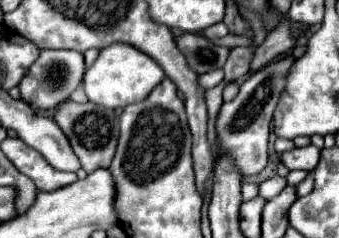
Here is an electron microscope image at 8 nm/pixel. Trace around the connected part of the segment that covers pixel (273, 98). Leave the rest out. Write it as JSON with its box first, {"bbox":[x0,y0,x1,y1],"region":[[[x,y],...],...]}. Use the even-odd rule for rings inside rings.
{"bbox":[217,58,293,176],"region":[[[283,58],[279,62],[271,62],[263,70],[249,74],[245,82],[241,84],[239,94],[231,100],[225,102],[217,114],[217,138],[221,144],[223,154],[233,158],[235,168],[239,170],[241,176],[255,176],[267,166],[267,144],[269,144],[269,128],[271,128],[271,118],[273,110],[277,106],[277,100],[283,92],[285,78],[289,68],[293,66],[293,58]]]}

